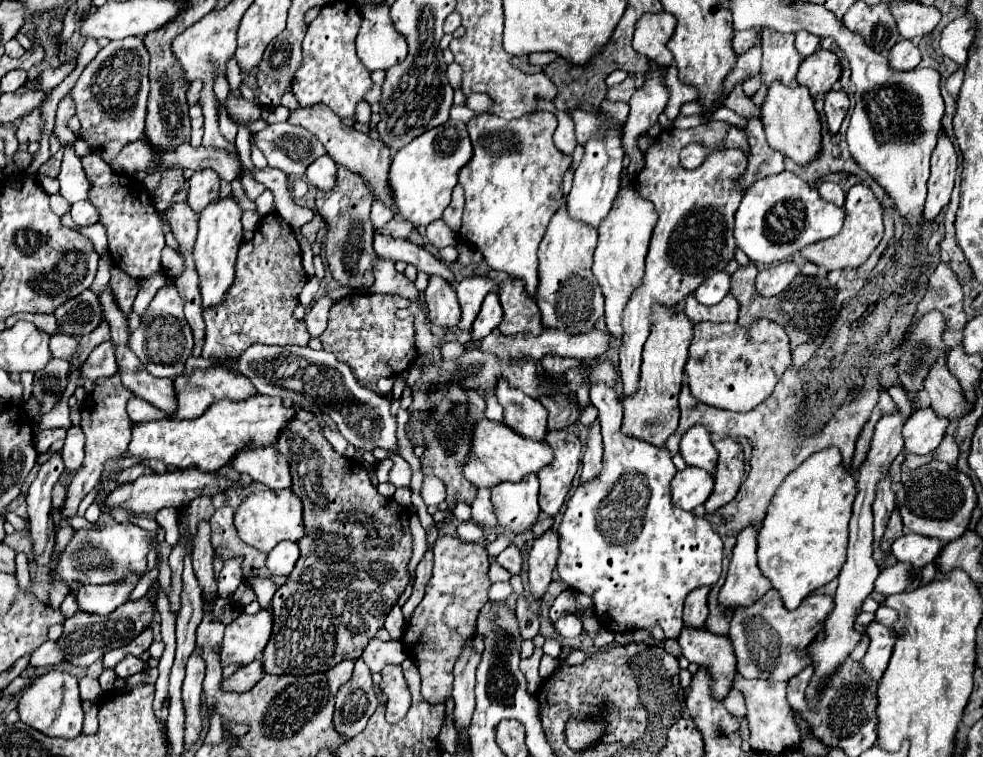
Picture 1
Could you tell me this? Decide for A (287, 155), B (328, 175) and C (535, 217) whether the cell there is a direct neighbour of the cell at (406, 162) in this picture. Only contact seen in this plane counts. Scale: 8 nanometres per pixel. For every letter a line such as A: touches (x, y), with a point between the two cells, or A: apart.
A: apart
B: apart
C: touches (472, 152)

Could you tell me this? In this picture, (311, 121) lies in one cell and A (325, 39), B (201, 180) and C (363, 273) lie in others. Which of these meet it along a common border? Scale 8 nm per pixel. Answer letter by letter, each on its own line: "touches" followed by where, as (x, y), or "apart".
A: touches (326, 105)
B: apart
C: touches (362, 178)

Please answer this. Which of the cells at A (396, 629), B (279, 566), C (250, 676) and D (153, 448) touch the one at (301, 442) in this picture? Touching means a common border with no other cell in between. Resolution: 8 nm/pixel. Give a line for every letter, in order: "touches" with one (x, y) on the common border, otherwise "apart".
A: touches (387, 613)
B: touches (297, 560)
C: touches (262, 665)
D: touches (283, 430)

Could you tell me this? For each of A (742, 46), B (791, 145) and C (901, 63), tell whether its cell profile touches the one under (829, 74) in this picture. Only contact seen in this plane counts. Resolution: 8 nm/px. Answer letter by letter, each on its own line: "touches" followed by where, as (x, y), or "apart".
A: apart
B: touches (806, 87)
C: apart

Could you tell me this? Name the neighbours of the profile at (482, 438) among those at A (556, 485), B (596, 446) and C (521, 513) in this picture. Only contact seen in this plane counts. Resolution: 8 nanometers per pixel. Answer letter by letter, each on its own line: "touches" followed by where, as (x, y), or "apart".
A: touches (553, 454)
B: apart
C: touches (513, 481)

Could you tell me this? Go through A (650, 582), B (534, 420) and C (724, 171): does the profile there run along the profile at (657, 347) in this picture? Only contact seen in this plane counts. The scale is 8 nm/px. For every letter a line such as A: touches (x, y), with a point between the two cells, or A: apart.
A: touches (632, 436)
B: apart
C: touches (645, 343)

